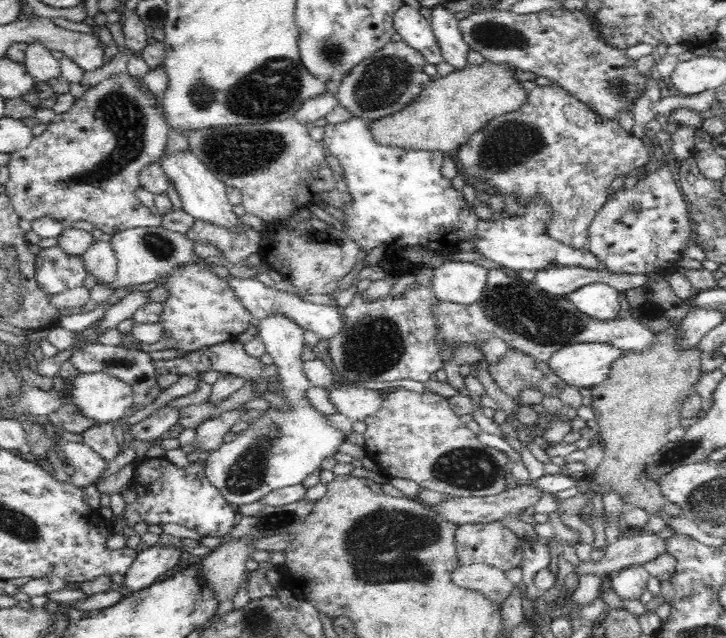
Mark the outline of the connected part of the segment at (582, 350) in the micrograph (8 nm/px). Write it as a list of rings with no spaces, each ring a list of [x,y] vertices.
[[[607,343],[567,345],[558,350],[547,364],[567,386],[592,389],[607,380],[612,364],[623,352]]]

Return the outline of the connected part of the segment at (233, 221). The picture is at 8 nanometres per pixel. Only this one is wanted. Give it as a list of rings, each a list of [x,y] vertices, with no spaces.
[[[193,151],[162,152],[158,161],[166,178],[175,185],[177,194],[183,204],[183,209],[195,219],[204,222],[219,223],[220,226],[242,226],[242,221],[233,211],[233,204],[227,199],[226,185],[220,182],[208,167],[193,153]]]

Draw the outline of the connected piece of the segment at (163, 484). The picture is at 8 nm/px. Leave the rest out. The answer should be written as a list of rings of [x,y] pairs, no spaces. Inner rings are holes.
[[[144,457],[136,464],[133,476],[133,488],[136,490],[136,501],[125,506],[121,519],[113,523],[113,532],[122,532],[128,526],[133,527],[138,522],[146,524],[178,524],[181,528],[192,528],[199,532],[200,536],[224,536],[235,526],[239,516],[237,511],[225,500],[222,493],[208,480],[205,475],[206,464],[200,462],[192,463],[189,467],[179,468],[176,464],[169,462],[167,458]]]

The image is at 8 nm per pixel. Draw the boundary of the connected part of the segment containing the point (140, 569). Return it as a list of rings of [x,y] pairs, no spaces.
[[[160,543],[145,546],[140,554],[137,554],[137,559],[131,567],[123,574],[121,585],[128,588],[131,593],[149,588],[162,574],[166,574],[178,564],[181,554],[180,548],[172,545],[166,546]]]

